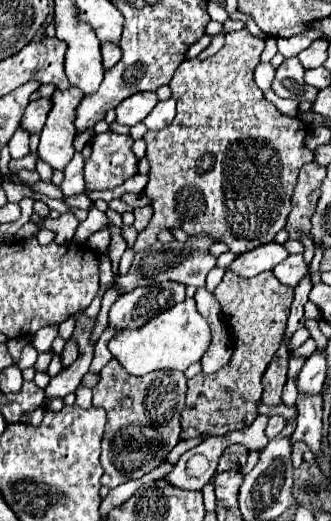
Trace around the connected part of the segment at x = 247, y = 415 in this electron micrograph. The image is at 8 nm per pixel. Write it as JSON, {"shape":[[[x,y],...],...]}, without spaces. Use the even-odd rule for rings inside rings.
{"shape":[[[227,270],[213,296],[219,300],[231,332],[233,358],[231,364],[221,368],[217,374],[199,374],[189,380],[187,406],[181,414],[181,440],[189,440],[199,434],[221,436],[229,430],[245,428],[257,418],[257,404],[261,402],[261,376],[285,334],[285,324],[293,302],[293,288],[281,284],[273,272],[261,272],[253,278],[239,278]]]}

